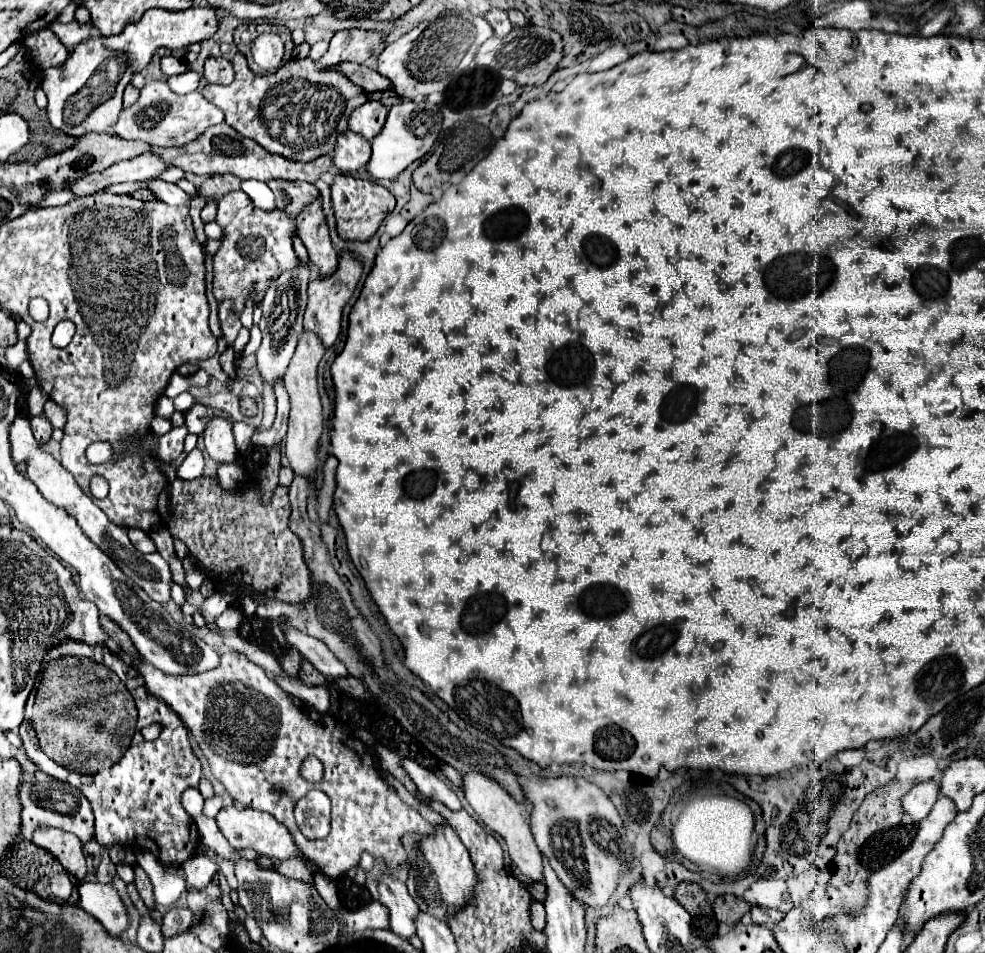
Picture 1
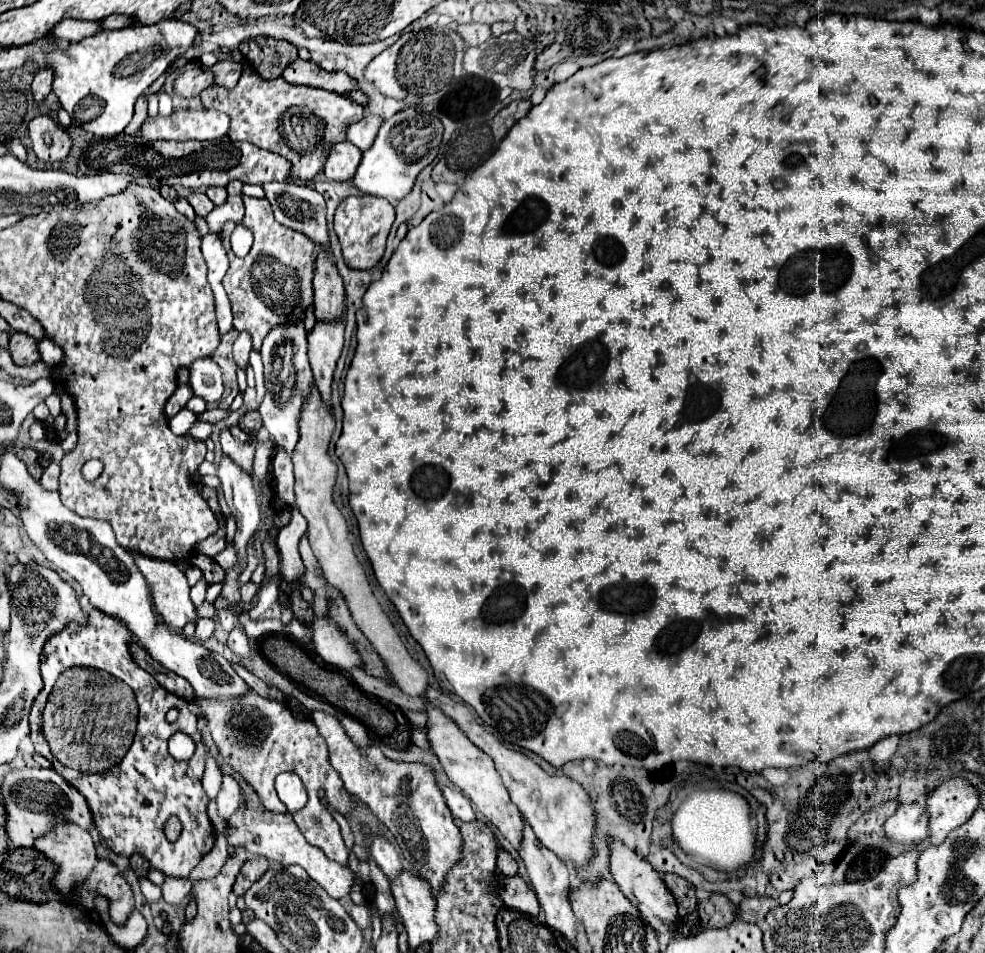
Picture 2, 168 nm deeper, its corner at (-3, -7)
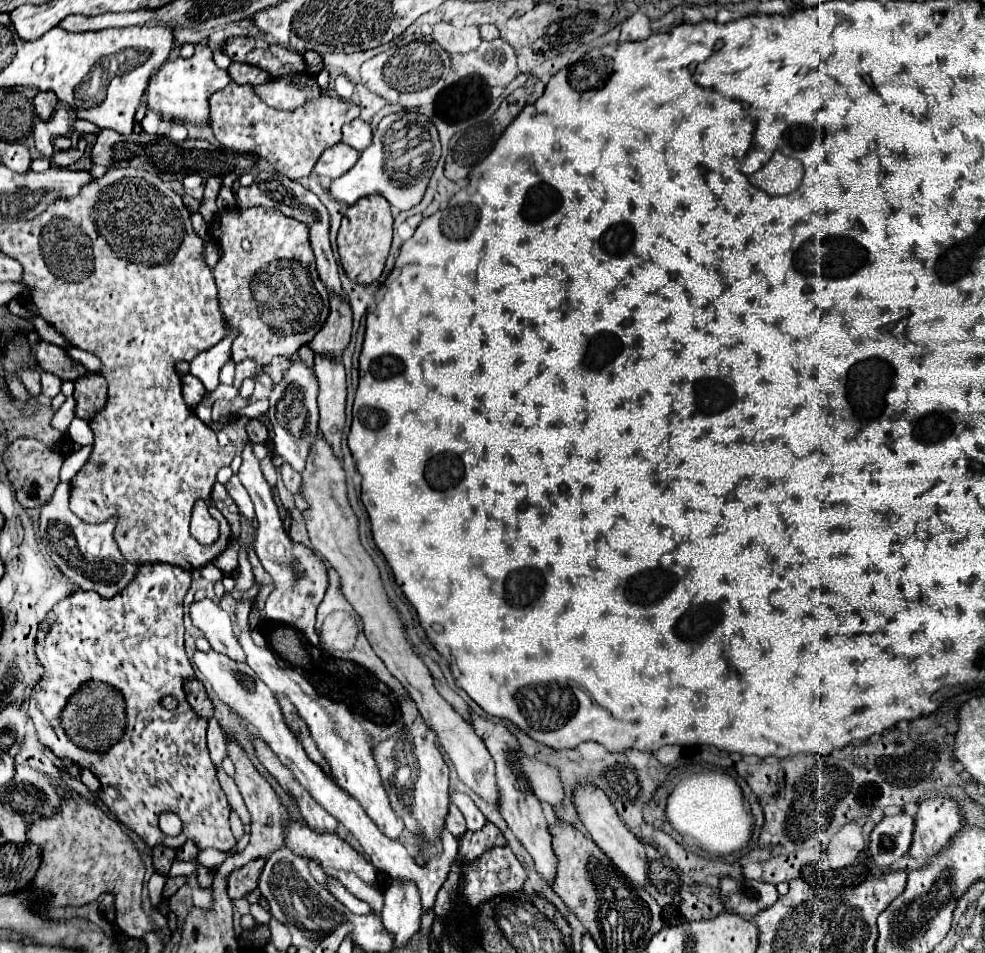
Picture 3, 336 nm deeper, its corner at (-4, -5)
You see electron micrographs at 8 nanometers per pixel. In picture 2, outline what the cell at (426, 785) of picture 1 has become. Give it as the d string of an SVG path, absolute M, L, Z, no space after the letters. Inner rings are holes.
M441 787L443 797L453 813L453 817L461 819L461 821L475 821L475 811L471 807L471 801L459 791L459 789L449 789L449 787Z

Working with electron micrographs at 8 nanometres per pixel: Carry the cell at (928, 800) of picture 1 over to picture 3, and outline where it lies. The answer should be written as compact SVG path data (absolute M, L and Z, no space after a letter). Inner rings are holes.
M898 813L894 817L884 817L870 835L870 853L880 867L892 865L896 859L906 855L912 847L914 817L908 813Z

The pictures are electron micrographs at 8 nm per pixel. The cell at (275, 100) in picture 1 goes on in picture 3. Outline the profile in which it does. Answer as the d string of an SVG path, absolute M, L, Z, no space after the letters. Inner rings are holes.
M230 83L210 97L210 127L216 141L232 151L258 153L262 159L270 161L278 173L296 181L312 173L324 149L342 139L342 125L358 115L360 107L356 103L330 95L310 99L292 111L278 111L262 101L254 91L254 85Z

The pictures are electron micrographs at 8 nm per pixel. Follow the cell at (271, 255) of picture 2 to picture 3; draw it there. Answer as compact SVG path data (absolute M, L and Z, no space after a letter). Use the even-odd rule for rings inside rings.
M256 205L246 211L232 209L220 213L212 235L222 247L222 257L212 269L218 285L220 307L230 327L238 327L238 335L232 343L232 361L242 361L244 357L250 357L258 365L268 365L272 357L296 353L300 345L312 341L328 315L328 291L316 273L306 225L282 215L278 209ZM244 237L248 237L252 243L250 253L244 253L240 247L240 241Z

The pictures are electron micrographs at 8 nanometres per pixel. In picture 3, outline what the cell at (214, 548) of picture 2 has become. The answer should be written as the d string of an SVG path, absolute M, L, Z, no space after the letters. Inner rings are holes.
M214 483L210 497L212 497L212 499L210 499L208 503L214 505L214 507L228 519L228 523L230 523L230 537L232 537L232 539L238 537L238 535L240 535L240 515L238 515L238 511L236 511L236 505L232 503L230 495L226 493L224 485L222 485L222 483Z

